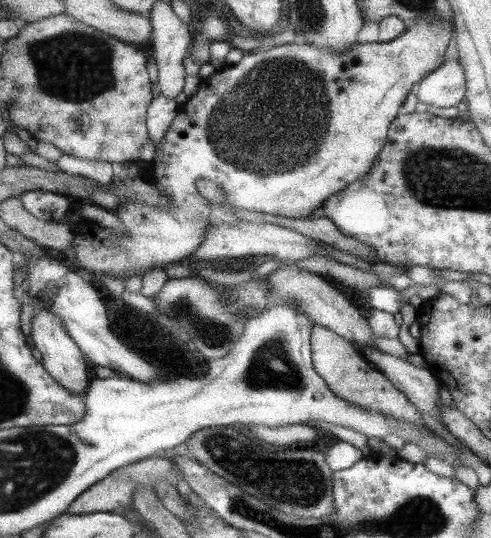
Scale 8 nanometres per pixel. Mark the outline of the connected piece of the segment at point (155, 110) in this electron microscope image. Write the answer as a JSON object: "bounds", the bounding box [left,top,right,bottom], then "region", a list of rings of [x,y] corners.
{"bounds":[146,94,179,152],"region":[[[162,94],[152,99],[152,103],[148,106],[146,126],[149,141],[155,145],[157,152],[159,152],[159,143],[179,112],[179,106],[175,99],[167,98]]]}

